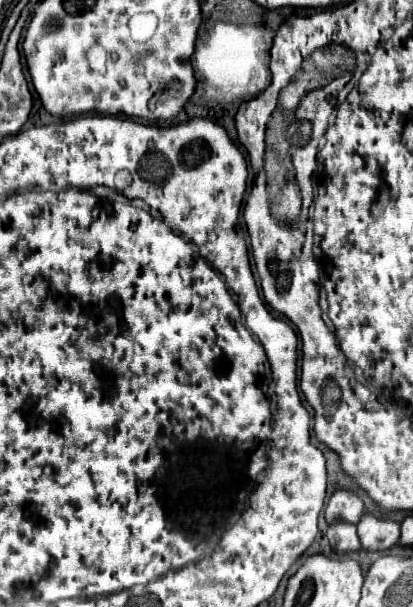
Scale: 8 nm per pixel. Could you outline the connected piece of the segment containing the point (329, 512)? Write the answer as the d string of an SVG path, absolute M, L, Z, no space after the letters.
M351 491L333 493L333 497L325 507L327 525L333 525L335 521L351 521L351 525L357 525L361 515L363 515L363 501Z

